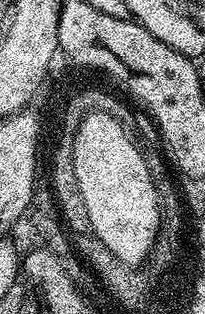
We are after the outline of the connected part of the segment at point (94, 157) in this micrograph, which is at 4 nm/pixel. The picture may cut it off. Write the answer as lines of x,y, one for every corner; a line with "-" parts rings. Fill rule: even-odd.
93,111
80,120
73,144
76,182
89,214
90,233
107,246
117,260
138,267
148,261
159,234
161,194
155,191
151,170
127,135
122,121

